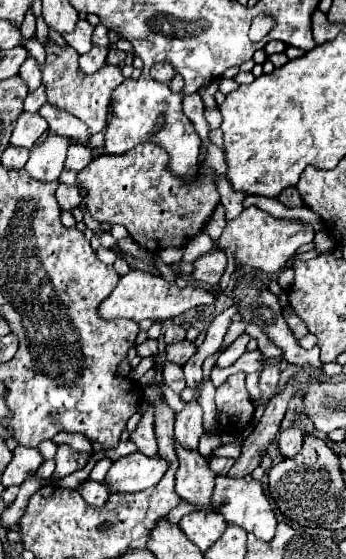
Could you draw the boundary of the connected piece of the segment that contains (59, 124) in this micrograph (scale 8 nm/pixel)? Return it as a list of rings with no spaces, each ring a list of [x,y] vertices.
[[[43,104],[39,114],[47,120],[49,124],[49,130],[59,134],[59,136],[71,136],[71,138],[79,138],[81,142],[87,142],[89,140],[89,132],[87,132],[87,126],[75,118],[73,114],[65,112],[65,110],[53,110],[53,106],[49,104]]]

